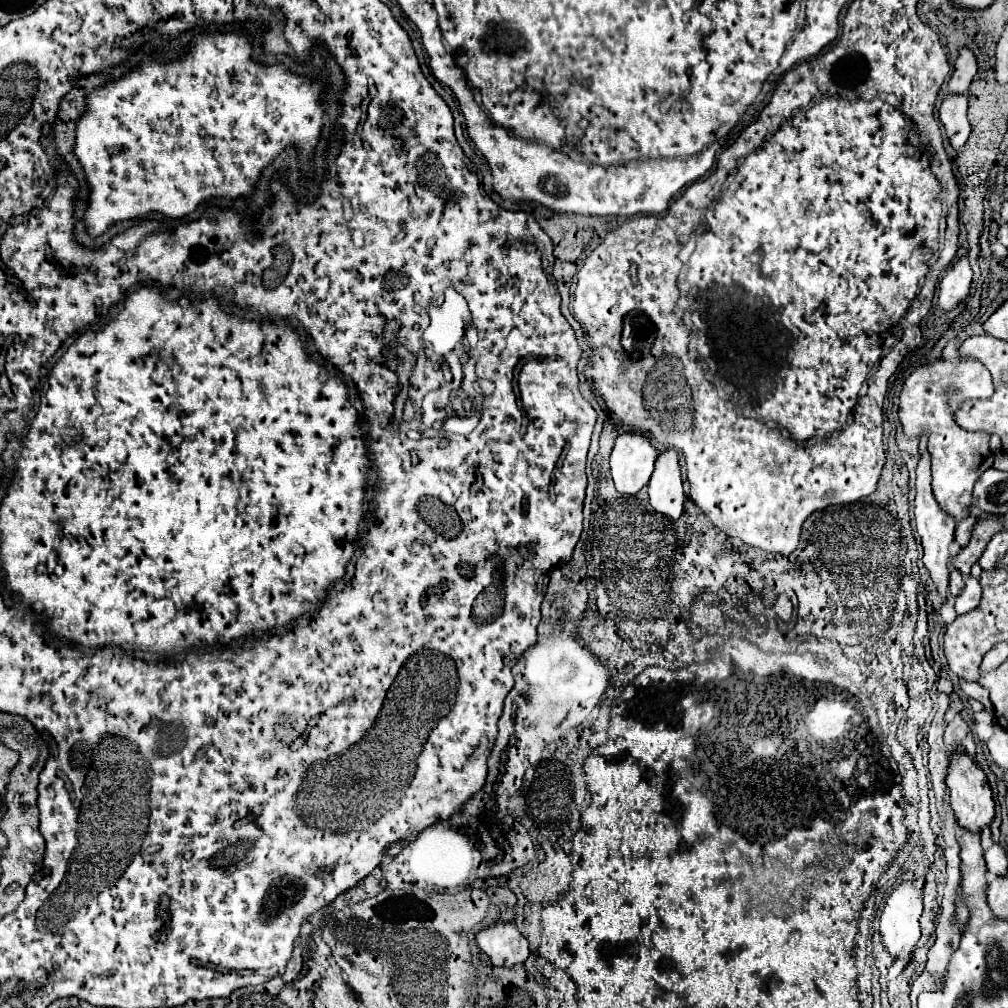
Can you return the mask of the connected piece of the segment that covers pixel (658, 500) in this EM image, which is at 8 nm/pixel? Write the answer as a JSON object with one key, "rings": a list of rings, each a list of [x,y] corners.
{"rings":[[[673,448],[663,450],[655,460],[655,470],[649,480],[649,500],[655,512],[677,520],[683,514],[683,486],[681,486],[681,470],[679,456]]]}

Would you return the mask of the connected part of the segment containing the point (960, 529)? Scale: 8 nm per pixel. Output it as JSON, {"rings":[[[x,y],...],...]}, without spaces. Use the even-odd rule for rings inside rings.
{"rings":[[[967,516],[967,518],[963,518],[963,520],[957,524],[957,528],[955,528],[955,542],[957,542],[959,546],[967,546],[975,524],[977,524],[977,518],[975,518],[975,516]]]}

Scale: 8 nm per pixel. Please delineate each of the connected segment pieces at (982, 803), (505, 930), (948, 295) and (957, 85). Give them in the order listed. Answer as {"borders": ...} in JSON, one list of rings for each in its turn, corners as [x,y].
{"borders":[[[[955,758],[955,766],[951,766],[949,774],[947,774],[947,788],[949,788],[949,804],[955,812],[957,824],[969,832],[981,832],[983,828],[987,828],[993,818],[995,818],[995,802],[993,802],[993,794],[991,788],[987,784],[987,778],[983,774],[983,770],[979,770],[979,766],[975,764],[975,760],[971,758]]],[[[495,922],[475,934],[477,946],[491,958],[495,966],[515,966],[529,956],[529,942],[515,922]]],[[[967,254],[961,256],[951,268],[943,272],[943,278],[939,282],[939,308],[941,310],[953,310],[961,300],[969,296],[969,286],[971,286],[973,270],[969,266]]],[[[963,48],[959,52],[955,66],[953,66],[953,74],[947,84],[947,92],[949,94],[967,94],[967,88],[969,88],[975,74],[977,74],[977,60],[971,50]]]]}

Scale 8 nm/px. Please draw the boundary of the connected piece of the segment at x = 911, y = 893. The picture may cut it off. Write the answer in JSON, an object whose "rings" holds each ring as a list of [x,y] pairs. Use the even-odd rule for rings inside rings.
{"rings":[[[913,882],[899,886],[887,900],[881,914],[881,944],[893,956],[911,954],[921,938],[919,916],[923,912],[923,890]]]}

